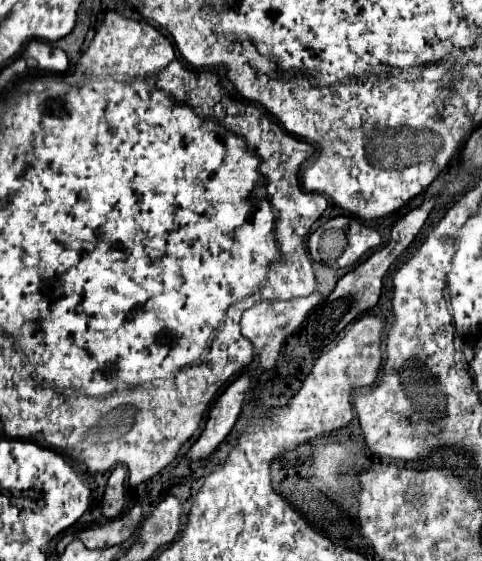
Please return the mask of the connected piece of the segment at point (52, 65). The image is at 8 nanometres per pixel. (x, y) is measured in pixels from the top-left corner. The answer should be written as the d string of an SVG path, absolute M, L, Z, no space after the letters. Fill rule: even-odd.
M30 41L30 45L26 47L26 57L36 59L38 67L44 71L66 71L68 69L68 57L62 49L46 45L42 41Z

